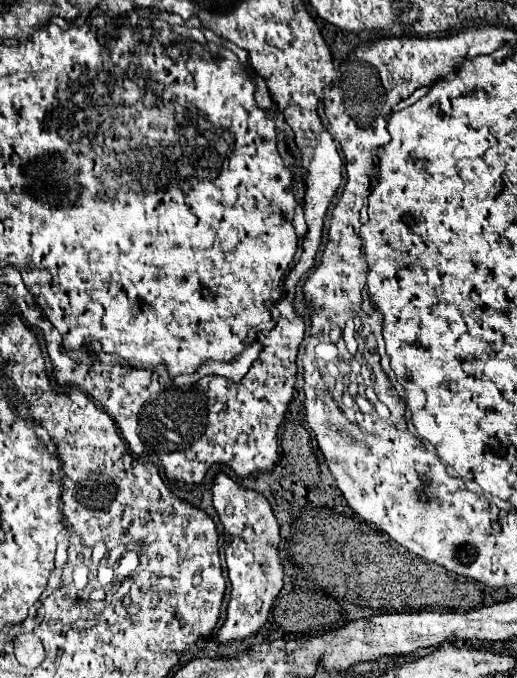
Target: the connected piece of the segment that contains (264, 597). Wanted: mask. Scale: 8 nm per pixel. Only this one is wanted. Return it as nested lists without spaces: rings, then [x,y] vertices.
[[[218,471],[214,475],[214,509],[220,515],[224,525],[224,553],[228,563],[228,573],[232,579],[232,597],[228,605],[226,621],[216,635],[218,643],[226,645],[232,639],[244,639],[256,633],[268,619],[268,611],[274,603],[274,597],[282,589],[282,565],[278,557],[280,527],[272,513],[268,499],[254,489],[236,485],[226,473]]]

